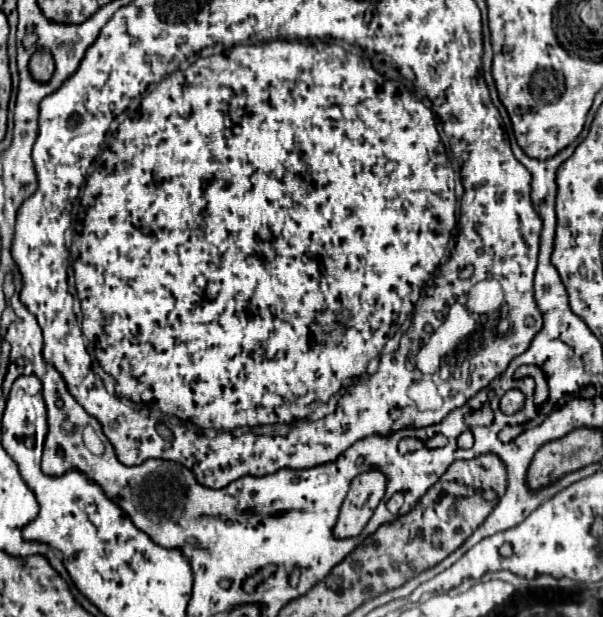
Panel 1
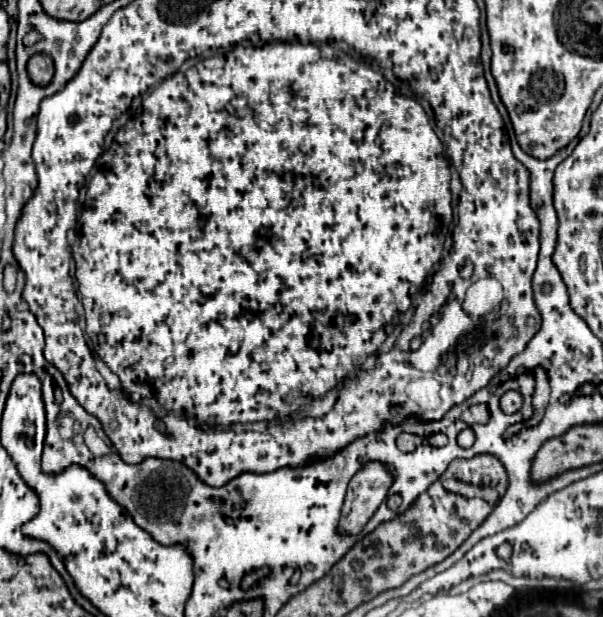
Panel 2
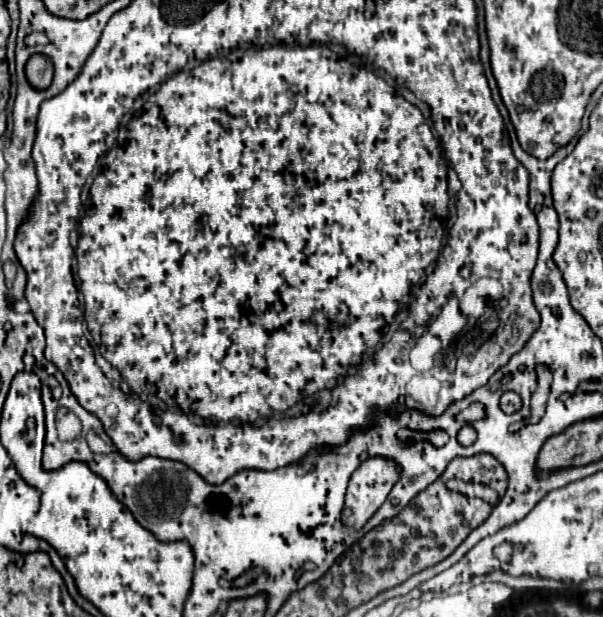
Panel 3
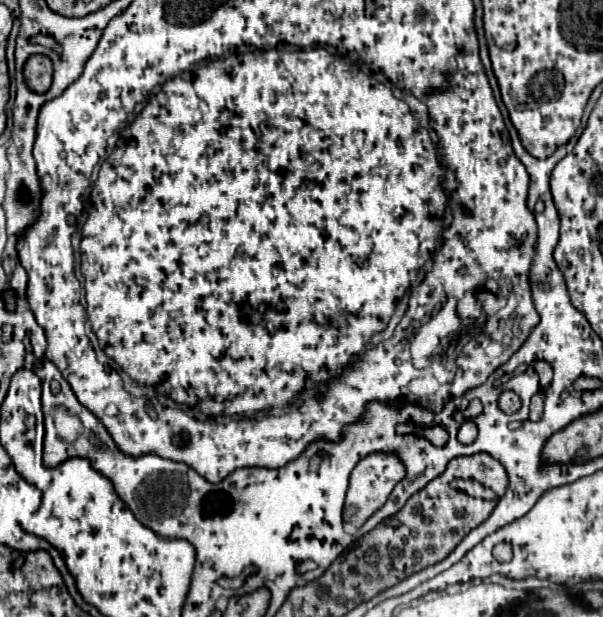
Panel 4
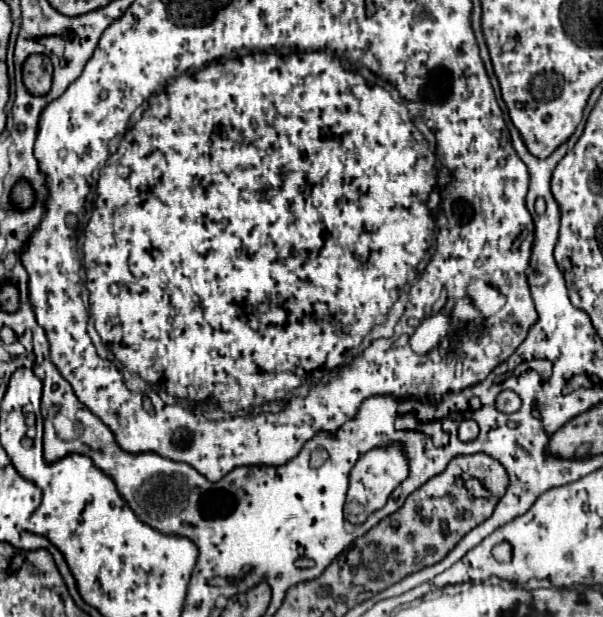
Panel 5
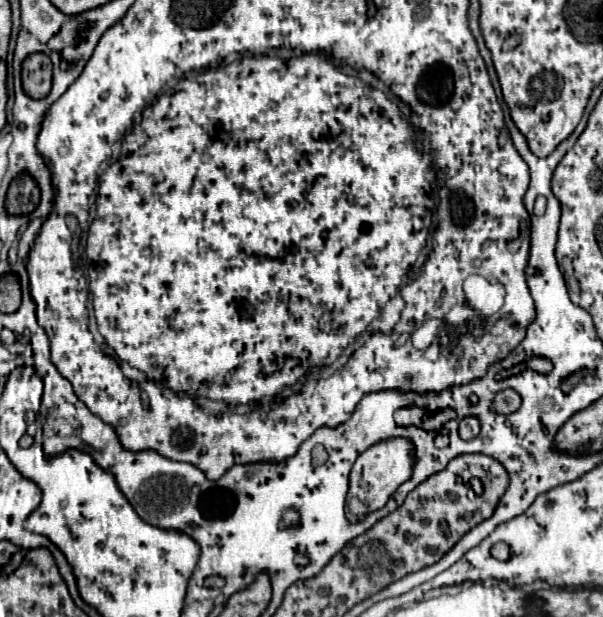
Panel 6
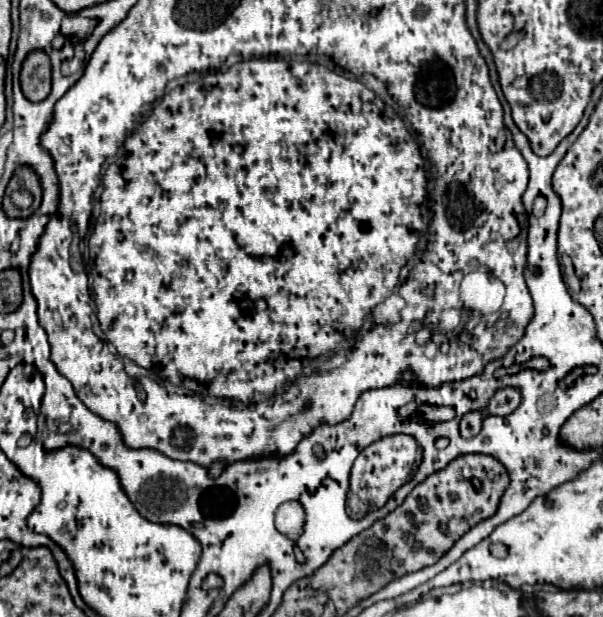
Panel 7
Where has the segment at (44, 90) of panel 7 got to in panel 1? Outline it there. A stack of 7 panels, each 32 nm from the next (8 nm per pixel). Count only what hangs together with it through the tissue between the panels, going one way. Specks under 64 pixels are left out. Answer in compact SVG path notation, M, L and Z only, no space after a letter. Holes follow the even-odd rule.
M36 50L30 58L30 74L38 82L48 82L54 72L54 58L48 50Z

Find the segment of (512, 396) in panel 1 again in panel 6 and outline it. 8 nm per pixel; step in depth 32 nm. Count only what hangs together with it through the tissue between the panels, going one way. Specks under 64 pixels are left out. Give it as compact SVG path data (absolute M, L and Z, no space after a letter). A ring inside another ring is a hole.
M502 390L494 398L494 410L500 414L512 414L520 408L520 396L514 390Z

